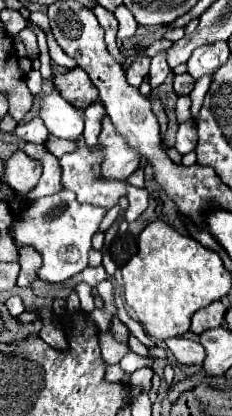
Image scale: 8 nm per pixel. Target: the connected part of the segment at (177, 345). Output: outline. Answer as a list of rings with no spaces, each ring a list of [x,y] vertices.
[[[175,337],[175,339],[167,339],[165,345],[169,347],[169,351],[175,355],[175,359],[179,363],[201,365],[205,359],[205,351],[197,341],[191,341],[185,337]]]

